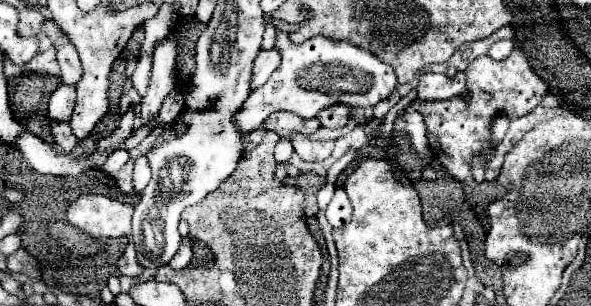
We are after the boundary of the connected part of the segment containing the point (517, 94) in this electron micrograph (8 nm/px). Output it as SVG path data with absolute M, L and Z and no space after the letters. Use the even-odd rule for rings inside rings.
M515 47L511 55L503 61L495 61L489 55L481 55L475 61L469 63L465 69L467 75L467 97L457 95L445 101L413 101L415 109L423 115L427 123L427 135L433 153L441 161L441 165L461 183L475 185L469 165L475 153L487 151L487 157L493 155L493 143L489 135L491 119L495 113L505 111L509 117L519 117L529 113L533 107L537 107L545 93L547 85L535 75L531 69L525 51L521 47Z

